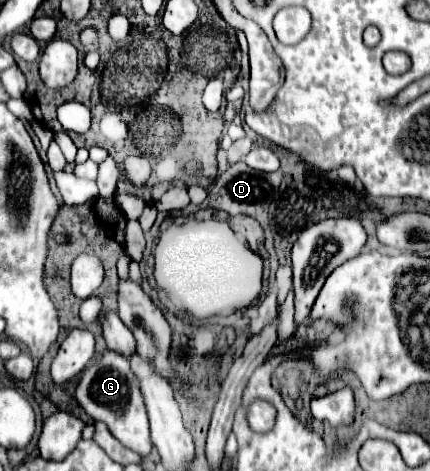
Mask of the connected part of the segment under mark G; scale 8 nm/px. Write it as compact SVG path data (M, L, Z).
M105 349L105 353L99 359L99 365L89 365L83 371L75 387L75 399L87 415L91 415L95 421L105 423L119 443L123 443L139 455L147 455L151 451L145 403L137 379L131 373L127 357L121 357L121 353L113 353L113 349Z

